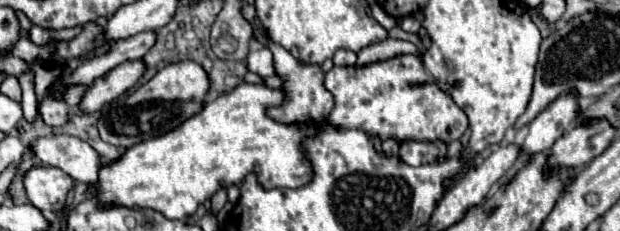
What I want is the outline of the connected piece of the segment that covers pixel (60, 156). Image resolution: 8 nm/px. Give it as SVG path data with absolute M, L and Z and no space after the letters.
M50 135L36 139L32 143L36 157L52 167L62 169L72 179L80 183L96 183L102 169L100 155L78 137L70 135Z

